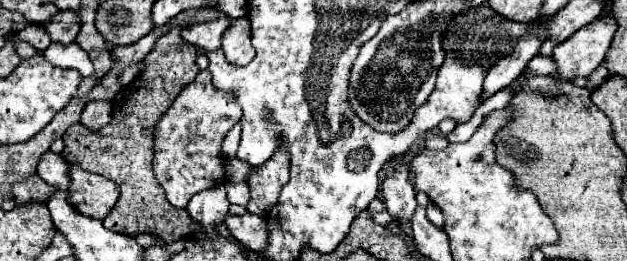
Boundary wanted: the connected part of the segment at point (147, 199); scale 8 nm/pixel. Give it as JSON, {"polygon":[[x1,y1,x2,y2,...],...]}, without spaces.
{"polygon":[[177,25,155,41,153,51,145,57,145,71,117,93,117,101,113,101,113,119,109,121,109,125,99,131,91,131,85,125,75,123,65,131,63,139,55,139,51,143,51,151,63,155,65,161,77,163,91,173,111,177,119,185,121,195,117,199,117,205,103,219,103,225,115,233,129,237,149,233,163,239,165,243,173,243,185,235,201,231,201,225,189,219,185,209,177,209,167,203,165,193,155,181,151,167,155,123,171,107,179,91,189,85,199,73,195,65,197,49,181,37,183,27,185,25]]}

